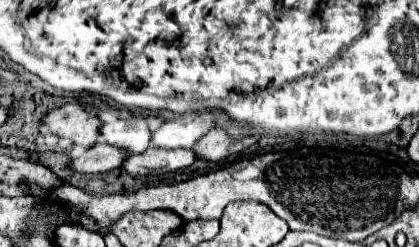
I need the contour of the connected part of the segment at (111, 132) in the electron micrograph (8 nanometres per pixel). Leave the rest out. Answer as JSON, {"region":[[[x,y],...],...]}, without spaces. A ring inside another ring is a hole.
{"region":[[[144,118],[116,120],[100,126],[100,140],[126,154],[140,154],[150,146],[150,128]]]}

